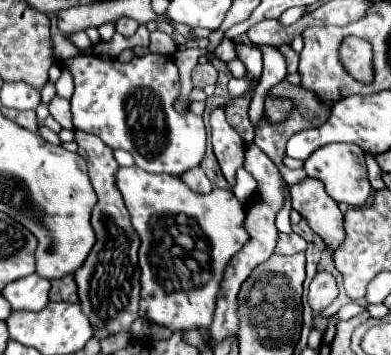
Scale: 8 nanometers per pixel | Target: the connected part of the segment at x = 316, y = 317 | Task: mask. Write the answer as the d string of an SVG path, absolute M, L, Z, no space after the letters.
M321 271L321 273L317 273L315 279L311 281L307 299L309 299L309 305L311 305L311 309L313 309L313 329L315 329L315 331L323 333L323 331L327 329L327 317L323 317L321 311L335 301L337 293L339 293L339 291L337 291L335 279L333 279L331 273Z

